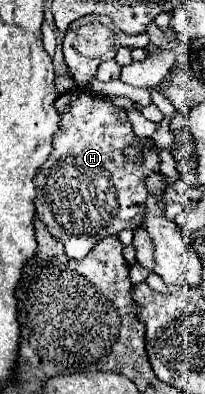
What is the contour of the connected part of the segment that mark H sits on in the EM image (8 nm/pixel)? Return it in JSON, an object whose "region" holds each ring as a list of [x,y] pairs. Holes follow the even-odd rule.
{"region":[[[74,88],[54,102],[60,114],[60,130],[54,136],[54,152],[36,172],[34,182],[38,196],[34,200],[36,216],[46,224],[50,234],[64,244],[64,252],[70,258],[84,258],[94,244],[102,238],[118,234],[128,228],[134,230],[144,220],[144,206],[148,198],[148,190],[144,186],[144,178],[152,172],[158,172],[158,151],[151,138],[140,139],[134,136],[132,124],[122,108],[116,108],[110,100],[100,100],[96,94],[88,90]],[[128,146],[142,148],[142,158],[138,162],[124,156]]]}

